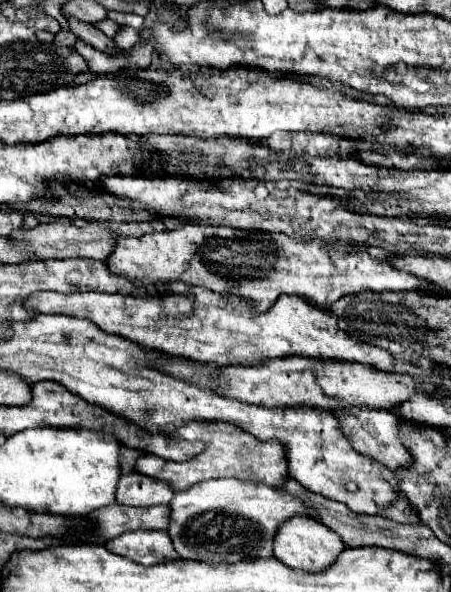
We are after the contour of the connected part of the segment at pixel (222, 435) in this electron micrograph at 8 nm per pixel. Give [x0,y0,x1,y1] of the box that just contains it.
[135,422,289,490]

